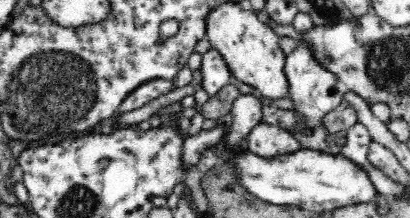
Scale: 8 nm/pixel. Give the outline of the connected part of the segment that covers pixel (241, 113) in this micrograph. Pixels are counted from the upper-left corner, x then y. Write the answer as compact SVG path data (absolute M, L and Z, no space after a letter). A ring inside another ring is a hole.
M255 90L252 94L240 93L234 98L230 112L231 126L228 136L226 136L230 149L236 149L238 142L248 134L248 130L265 119L262 95L258 90Z

